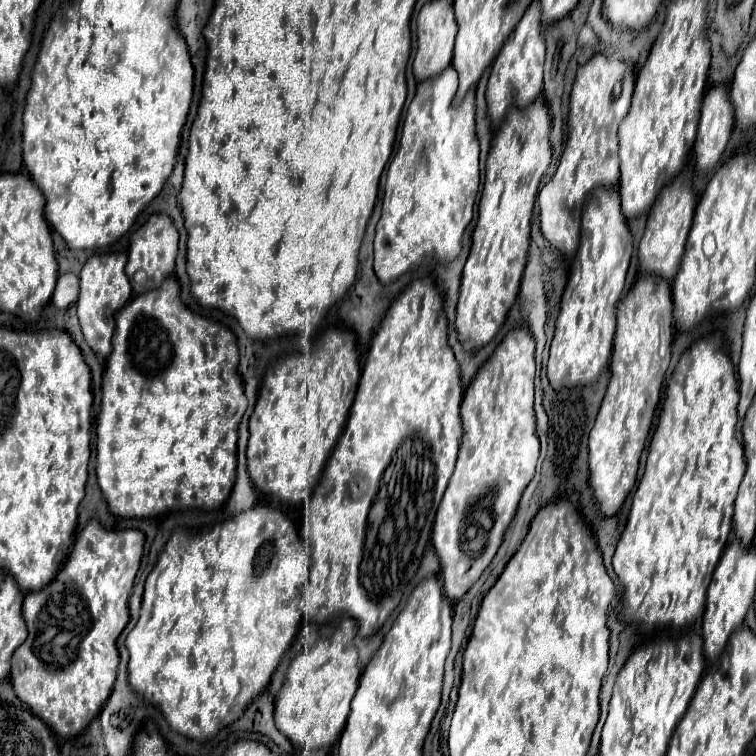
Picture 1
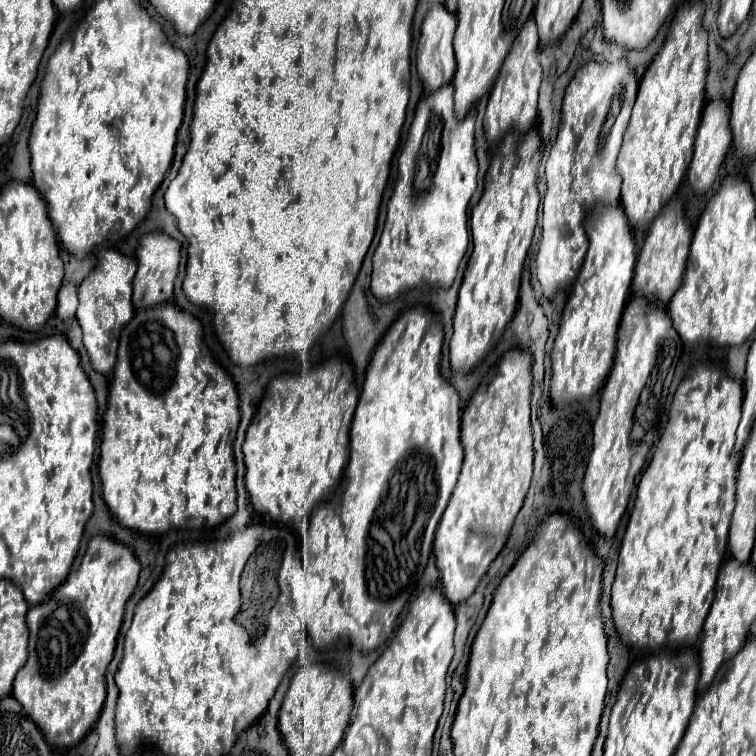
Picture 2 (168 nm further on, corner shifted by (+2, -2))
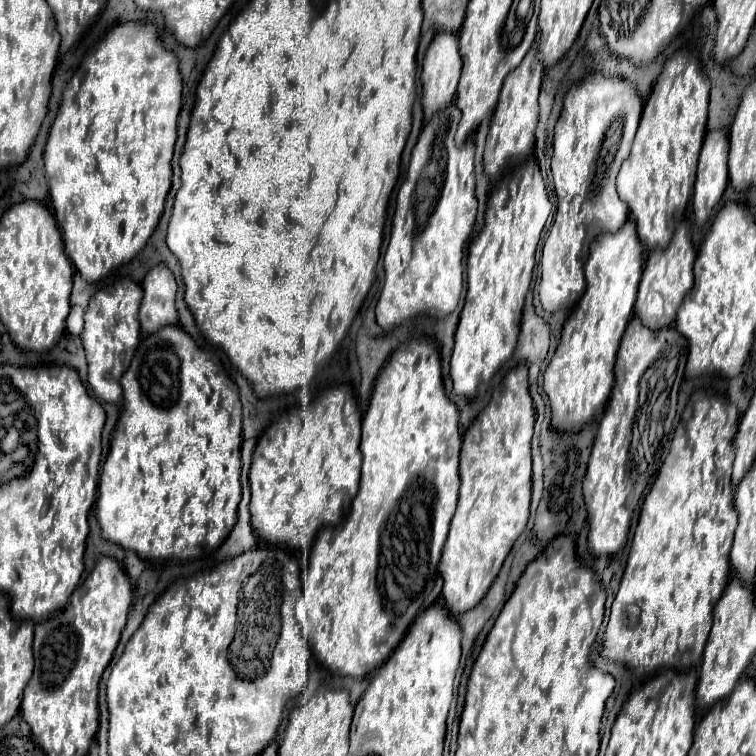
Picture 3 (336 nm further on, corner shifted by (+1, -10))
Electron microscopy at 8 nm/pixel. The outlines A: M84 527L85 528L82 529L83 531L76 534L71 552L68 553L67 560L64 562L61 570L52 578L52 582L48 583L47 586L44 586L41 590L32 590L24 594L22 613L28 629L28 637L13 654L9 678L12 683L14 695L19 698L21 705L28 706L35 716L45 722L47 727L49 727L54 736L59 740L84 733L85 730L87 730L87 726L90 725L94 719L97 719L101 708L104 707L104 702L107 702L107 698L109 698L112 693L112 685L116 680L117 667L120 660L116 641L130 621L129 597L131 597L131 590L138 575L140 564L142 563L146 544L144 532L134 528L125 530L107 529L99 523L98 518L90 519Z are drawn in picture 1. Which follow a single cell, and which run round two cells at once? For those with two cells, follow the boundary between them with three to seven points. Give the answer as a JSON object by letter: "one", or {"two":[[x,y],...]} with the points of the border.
{"A":"one"}

